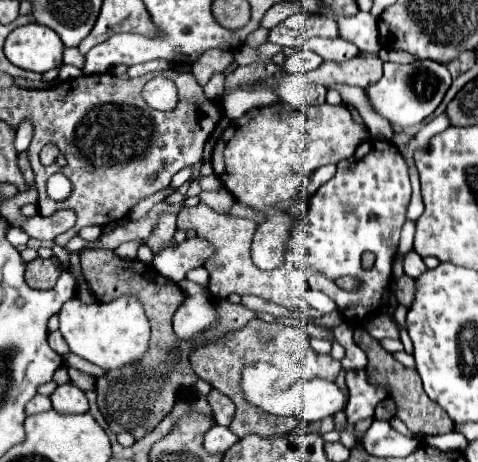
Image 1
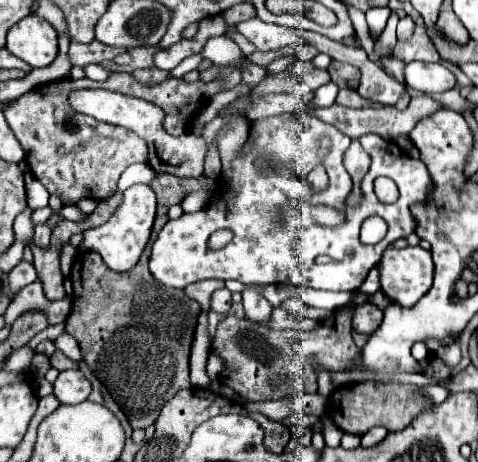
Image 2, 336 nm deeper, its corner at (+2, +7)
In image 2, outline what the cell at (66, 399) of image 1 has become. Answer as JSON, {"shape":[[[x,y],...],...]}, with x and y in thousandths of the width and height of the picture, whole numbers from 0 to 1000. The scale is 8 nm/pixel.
{"shape":[[[130,803],[113,825],[113,855],[121,859],[126,872],[138,872],[138,877],[180,868],[188,846],[192,846],[192,833],[172,803]]]}

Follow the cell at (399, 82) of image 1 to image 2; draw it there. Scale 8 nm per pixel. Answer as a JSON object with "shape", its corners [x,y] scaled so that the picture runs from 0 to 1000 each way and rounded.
{"shape":[[[858,132],[849,141],[849,184],[879,201],[929,201],[954,188],[954,167],[925,136]]]}

